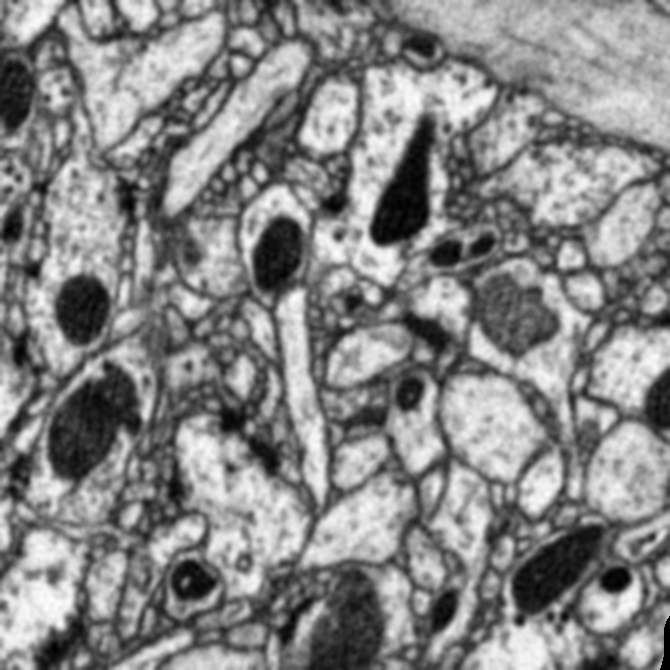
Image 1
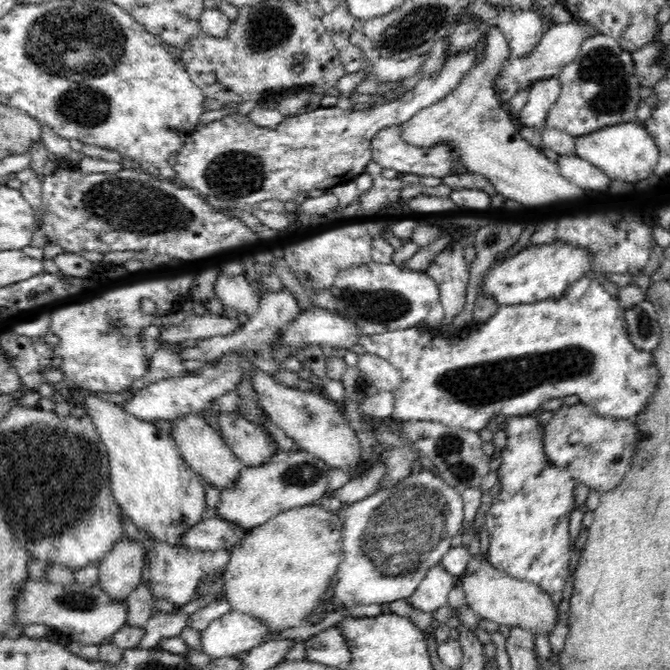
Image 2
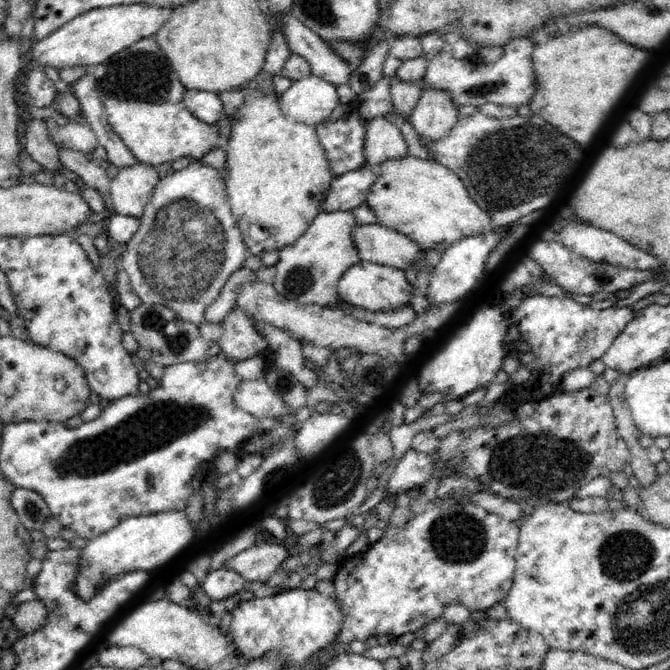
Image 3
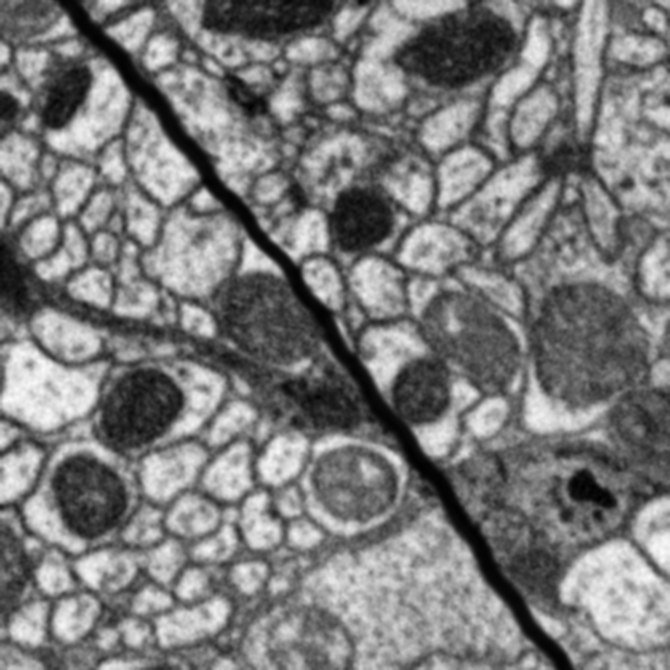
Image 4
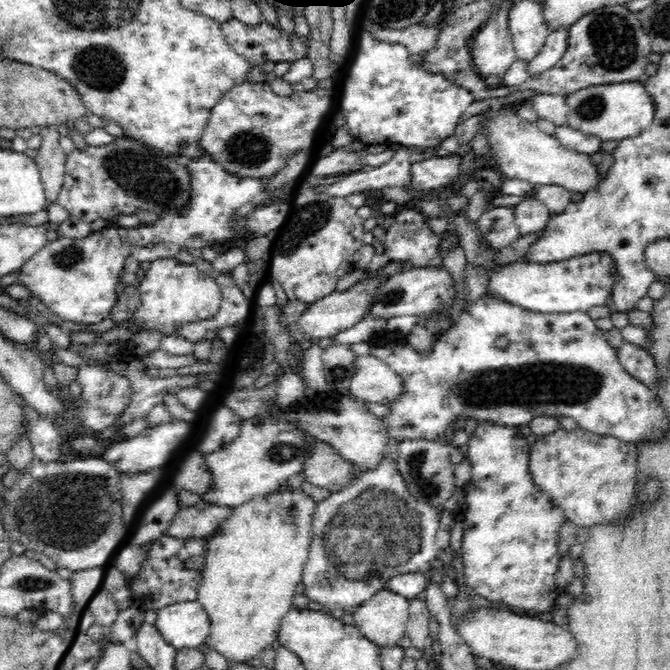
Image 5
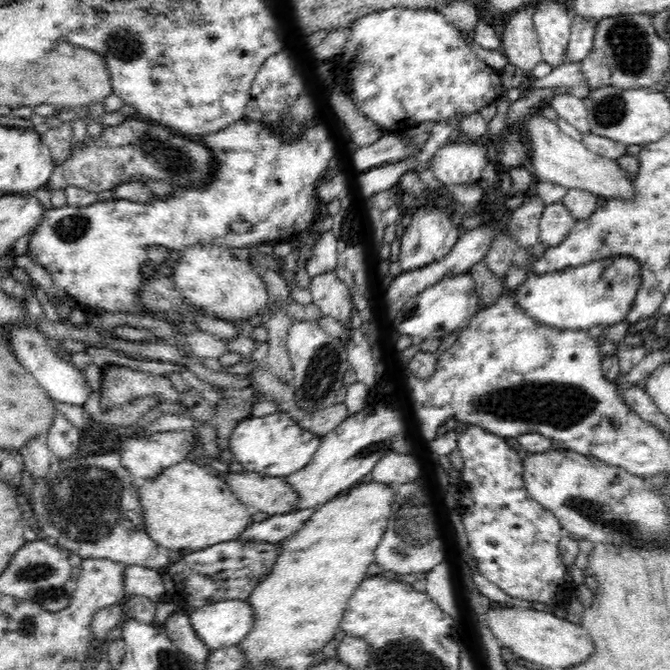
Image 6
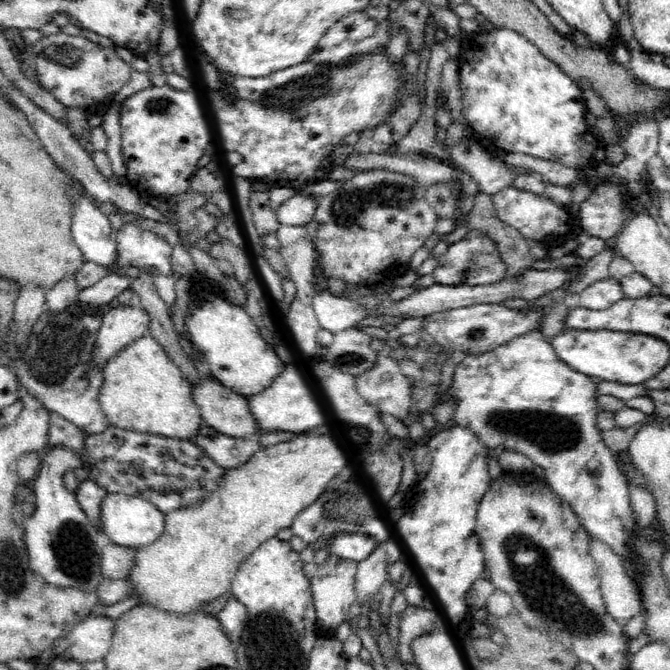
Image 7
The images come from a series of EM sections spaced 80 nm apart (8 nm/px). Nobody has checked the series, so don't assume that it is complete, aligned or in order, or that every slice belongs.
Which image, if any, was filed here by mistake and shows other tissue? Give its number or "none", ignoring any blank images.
4

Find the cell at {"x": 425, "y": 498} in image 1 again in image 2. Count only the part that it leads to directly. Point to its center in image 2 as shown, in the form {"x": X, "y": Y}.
{"x": 212, "y": 533}

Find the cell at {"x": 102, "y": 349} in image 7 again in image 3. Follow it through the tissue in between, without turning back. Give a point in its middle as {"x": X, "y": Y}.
{"x": 462, "y": 264}

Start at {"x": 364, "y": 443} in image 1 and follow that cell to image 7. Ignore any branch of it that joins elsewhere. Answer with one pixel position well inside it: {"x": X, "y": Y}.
{"x": 223, "y": 408}

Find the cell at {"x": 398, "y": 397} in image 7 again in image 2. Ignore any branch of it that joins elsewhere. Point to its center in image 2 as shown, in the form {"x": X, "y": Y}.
{"x": 386, "y": 377}

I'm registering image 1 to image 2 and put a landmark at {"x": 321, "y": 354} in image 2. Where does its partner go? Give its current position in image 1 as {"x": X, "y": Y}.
{"x": 309, "y": 315}

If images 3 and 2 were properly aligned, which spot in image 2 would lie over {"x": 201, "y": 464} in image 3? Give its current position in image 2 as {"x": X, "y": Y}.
{"x": 470, "y": 336}

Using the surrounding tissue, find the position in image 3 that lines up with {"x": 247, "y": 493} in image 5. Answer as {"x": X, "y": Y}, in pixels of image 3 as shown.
{"x": 303, "y": 239}

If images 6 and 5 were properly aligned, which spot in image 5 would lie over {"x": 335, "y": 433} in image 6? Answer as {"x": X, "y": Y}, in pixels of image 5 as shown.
{"x": 263, "y": 419}

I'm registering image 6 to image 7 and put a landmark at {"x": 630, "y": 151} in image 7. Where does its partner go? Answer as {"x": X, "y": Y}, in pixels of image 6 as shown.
{"x": 519, "y": 67}

